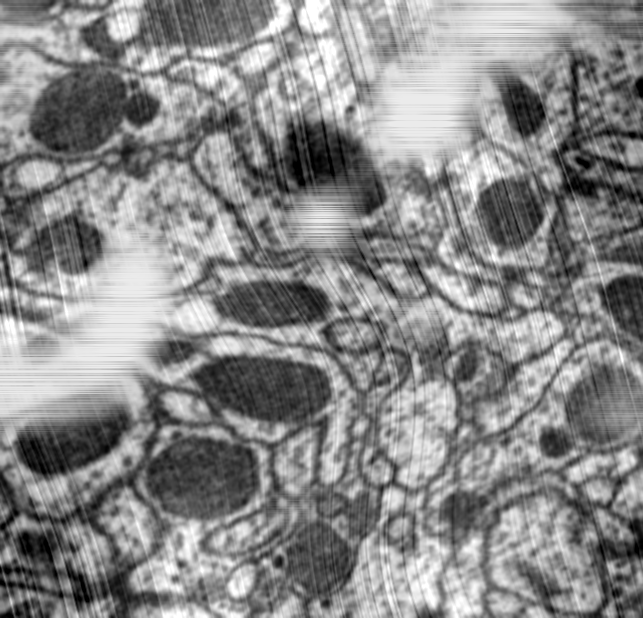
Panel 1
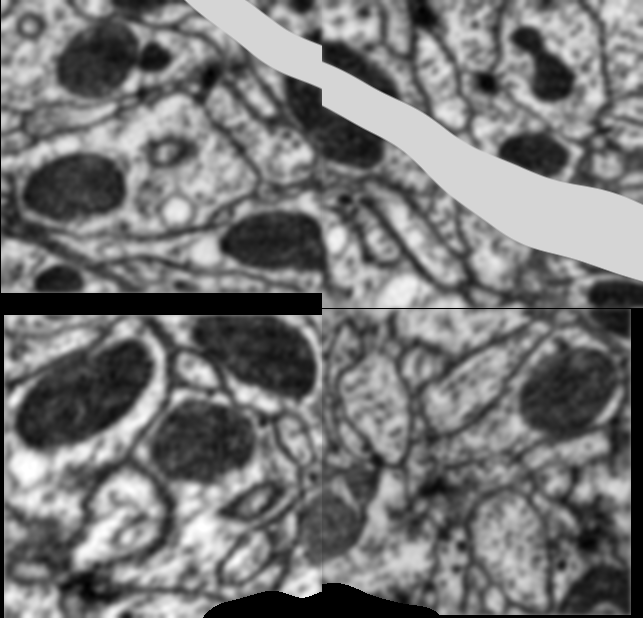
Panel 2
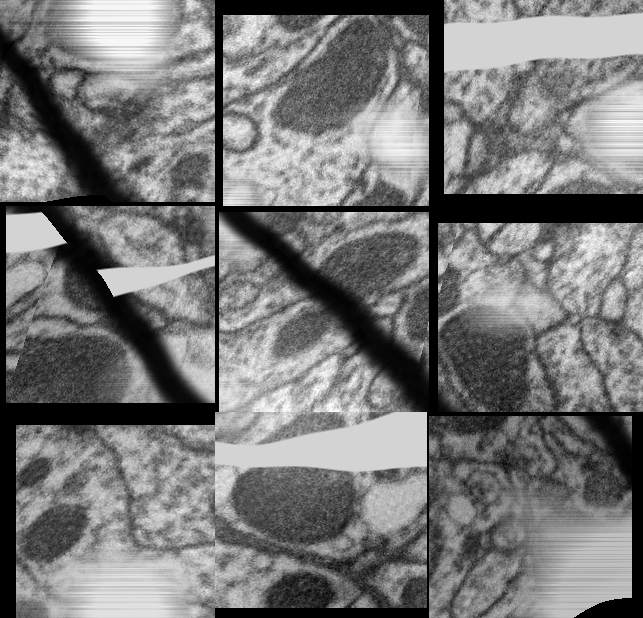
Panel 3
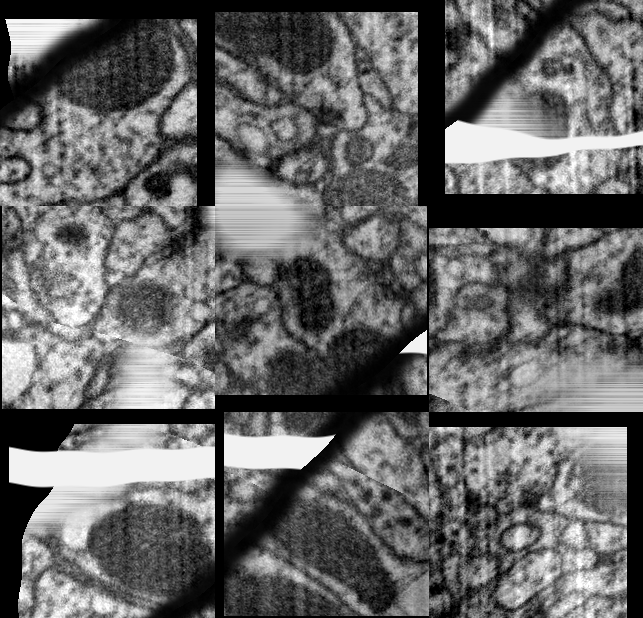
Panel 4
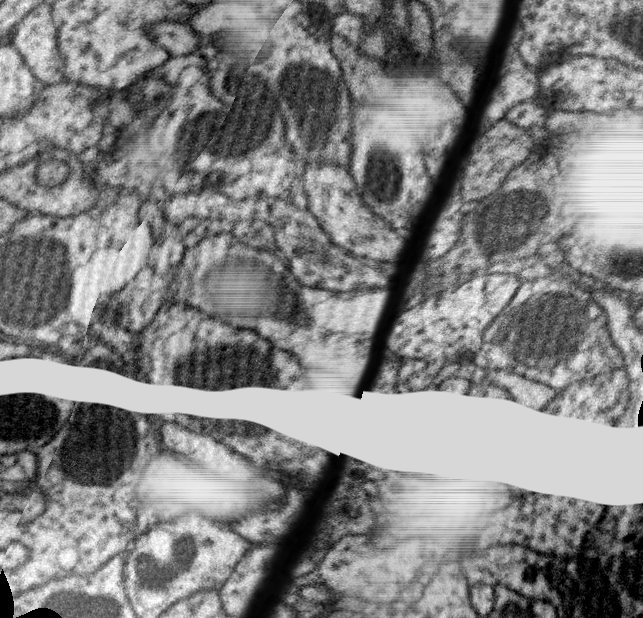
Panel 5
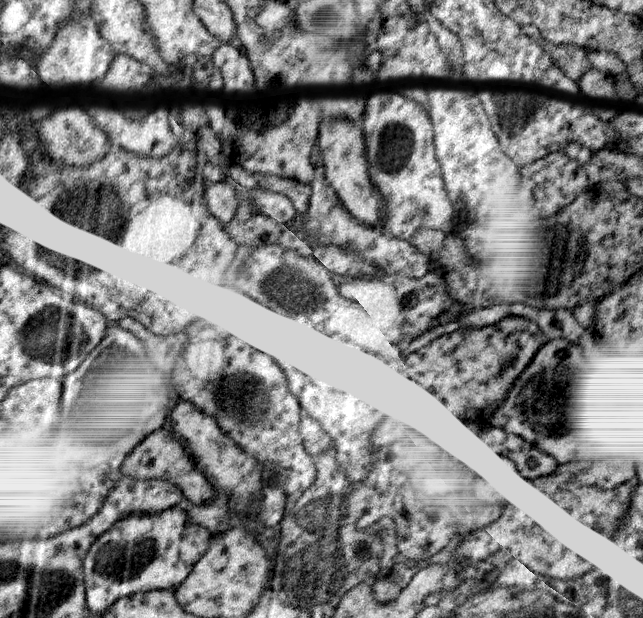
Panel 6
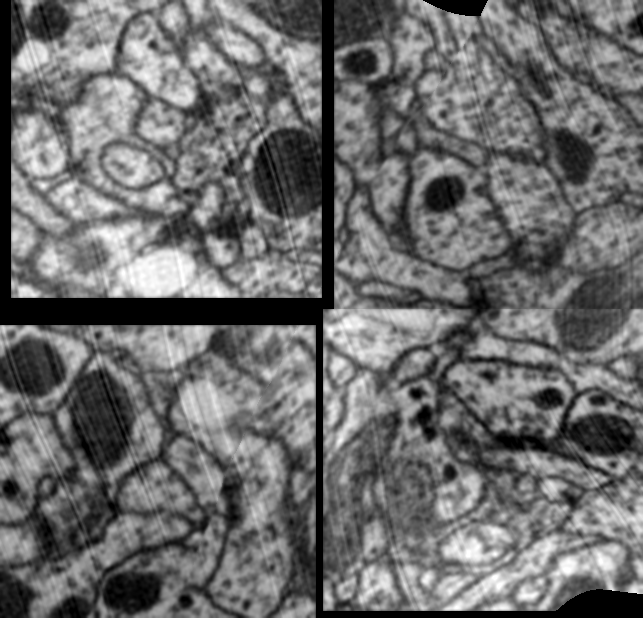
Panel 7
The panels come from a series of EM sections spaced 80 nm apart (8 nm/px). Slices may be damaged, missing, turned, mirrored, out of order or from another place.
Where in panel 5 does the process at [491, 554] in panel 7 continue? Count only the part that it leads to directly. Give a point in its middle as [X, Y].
[361, 570]

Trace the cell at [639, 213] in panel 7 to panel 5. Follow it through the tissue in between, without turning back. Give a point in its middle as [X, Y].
[502, 149]

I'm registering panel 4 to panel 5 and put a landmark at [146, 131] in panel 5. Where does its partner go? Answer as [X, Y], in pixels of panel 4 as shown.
[230, 355]

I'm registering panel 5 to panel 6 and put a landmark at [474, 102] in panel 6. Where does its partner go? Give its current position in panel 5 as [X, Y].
[458, 107]

